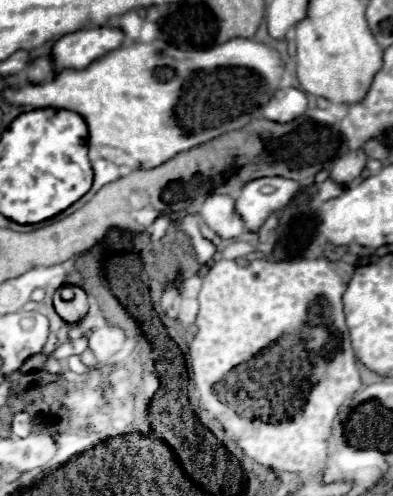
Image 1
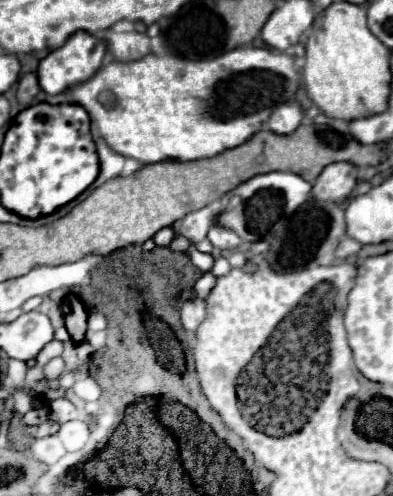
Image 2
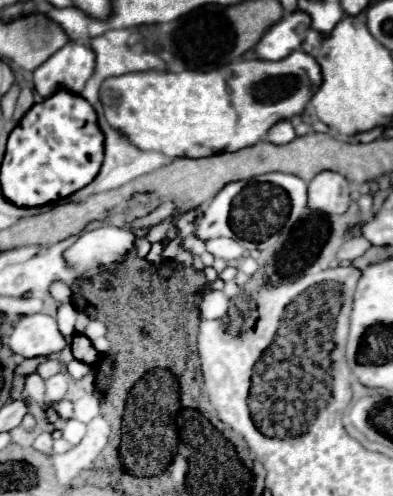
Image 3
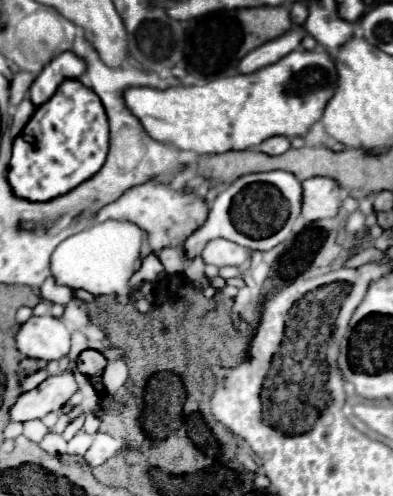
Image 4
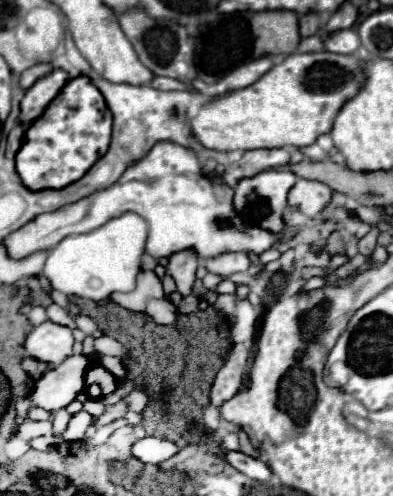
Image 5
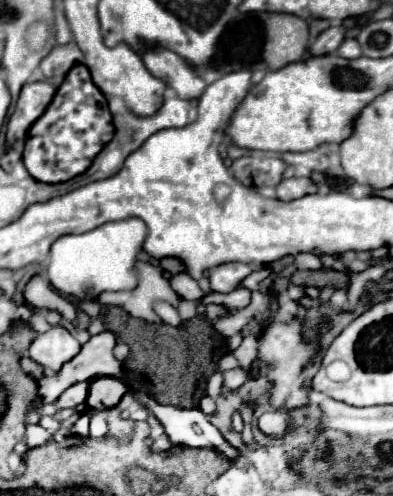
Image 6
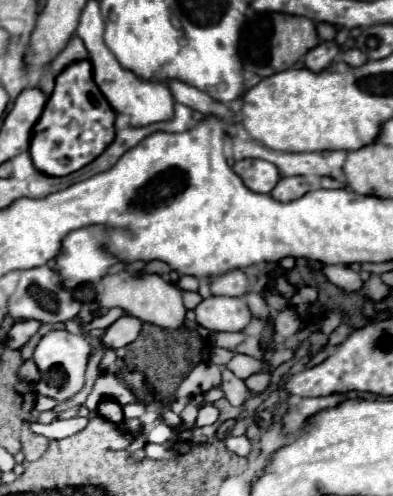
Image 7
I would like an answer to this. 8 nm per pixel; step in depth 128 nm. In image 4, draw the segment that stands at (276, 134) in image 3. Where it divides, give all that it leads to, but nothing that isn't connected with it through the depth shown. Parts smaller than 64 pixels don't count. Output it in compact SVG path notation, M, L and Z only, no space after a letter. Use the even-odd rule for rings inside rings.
M284 136L268 138L268 140L264 140L264 142L258 146L258 150L260 150L260 152L264 152L264 154L268 154L268 156L284 154L288 148L290 148L290 140L288 140L288 138L284 138Z

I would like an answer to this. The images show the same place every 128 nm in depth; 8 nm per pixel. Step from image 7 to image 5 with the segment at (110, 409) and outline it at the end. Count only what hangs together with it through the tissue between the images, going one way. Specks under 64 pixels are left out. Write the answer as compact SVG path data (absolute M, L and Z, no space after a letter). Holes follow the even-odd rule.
M96 366L96 368L90 368L88 376L86 376L86 388L92 386L92 384L98 384L100 390L102 390L102 396L108 396L116 390L118 378L114 378L114 374L104 370L102 366Z

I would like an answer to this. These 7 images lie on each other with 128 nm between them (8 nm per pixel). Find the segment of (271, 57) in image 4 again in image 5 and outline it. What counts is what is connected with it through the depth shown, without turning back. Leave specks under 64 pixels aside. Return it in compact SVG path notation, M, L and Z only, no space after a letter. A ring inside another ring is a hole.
M262 56L260 60L246 62L246 64L238 66L236 70L228 72L216 84L206 84L202 80L196 80L196 82L192 82L192 86L198 92L202 92L204 96L208 96L208 98L218 98L218 96L224 96L224 94L228 94L232 90L240 90L240 88L246 88L246 86L254 84L270 68L272 68L272 58L270 56Z

